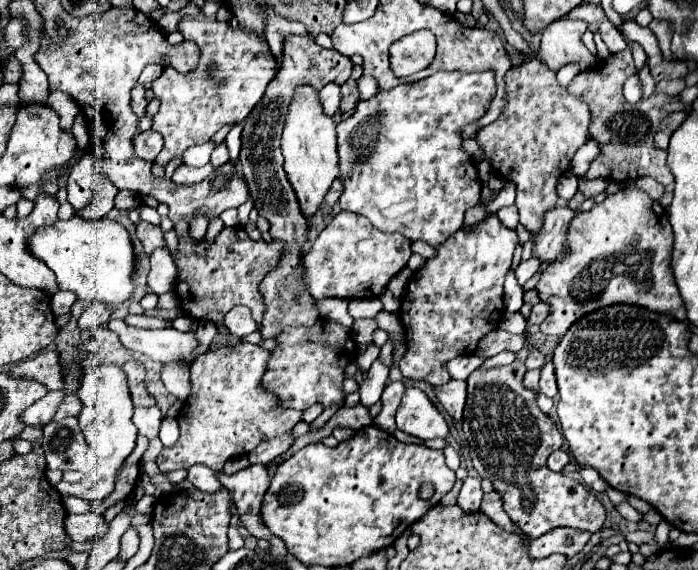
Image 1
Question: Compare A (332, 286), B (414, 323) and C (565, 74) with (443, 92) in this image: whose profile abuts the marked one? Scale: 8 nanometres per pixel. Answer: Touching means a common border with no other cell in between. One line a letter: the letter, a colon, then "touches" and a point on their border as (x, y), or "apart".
A: touches (376, 227)
B: touches (448, 237)
C: apart

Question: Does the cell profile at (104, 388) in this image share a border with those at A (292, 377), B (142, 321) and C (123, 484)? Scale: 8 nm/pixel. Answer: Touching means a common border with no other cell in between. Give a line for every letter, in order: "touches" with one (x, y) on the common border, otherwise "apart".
A: apart
B: apart
C: touches (118, 471)

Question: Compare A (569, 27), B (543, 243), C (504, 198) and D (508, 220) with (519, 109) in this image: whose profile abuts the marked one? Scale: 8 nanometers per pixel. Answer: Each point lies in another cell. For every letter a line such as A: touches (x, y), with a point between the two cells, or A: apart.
A: touches (545, 64)
B: touches (542, 220)
C: touches (515, 189)
D: touches (518, 212)

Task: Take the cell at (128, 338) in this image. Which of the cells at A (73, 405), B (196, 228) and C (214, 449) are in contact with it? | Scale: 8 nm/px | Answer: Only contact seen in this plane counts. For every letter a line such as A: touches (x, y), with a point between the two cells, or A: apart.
A: apart
B: apart
C: touches (194, 359)

